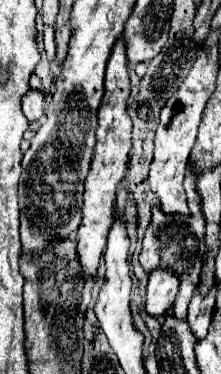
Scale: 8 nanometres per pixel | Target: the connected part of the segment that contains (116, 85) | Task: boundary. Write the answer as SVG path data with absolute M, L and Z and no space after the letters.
M124 35L114 43L112 55L106 65L106 77L104 77L104 97L102 105L98 111L98 131L96 131L96 149L94 149L94 159L90 165L90 173L86 177L86 191L84 191L84 205L82 205L82 223L78 227L76 235L76 245L78 245L78 257L82 263L84 275L92 275L98 271L100 257L104 255L106 247L106 237L108 231L114 223L114 201L116 201L116 187L124 177L126 163L128 163L128 153L130 153L130 131L132 131L132 121L126 111L126 101L130 97L130 79L128 79L128 69L126 69L126 43Z

